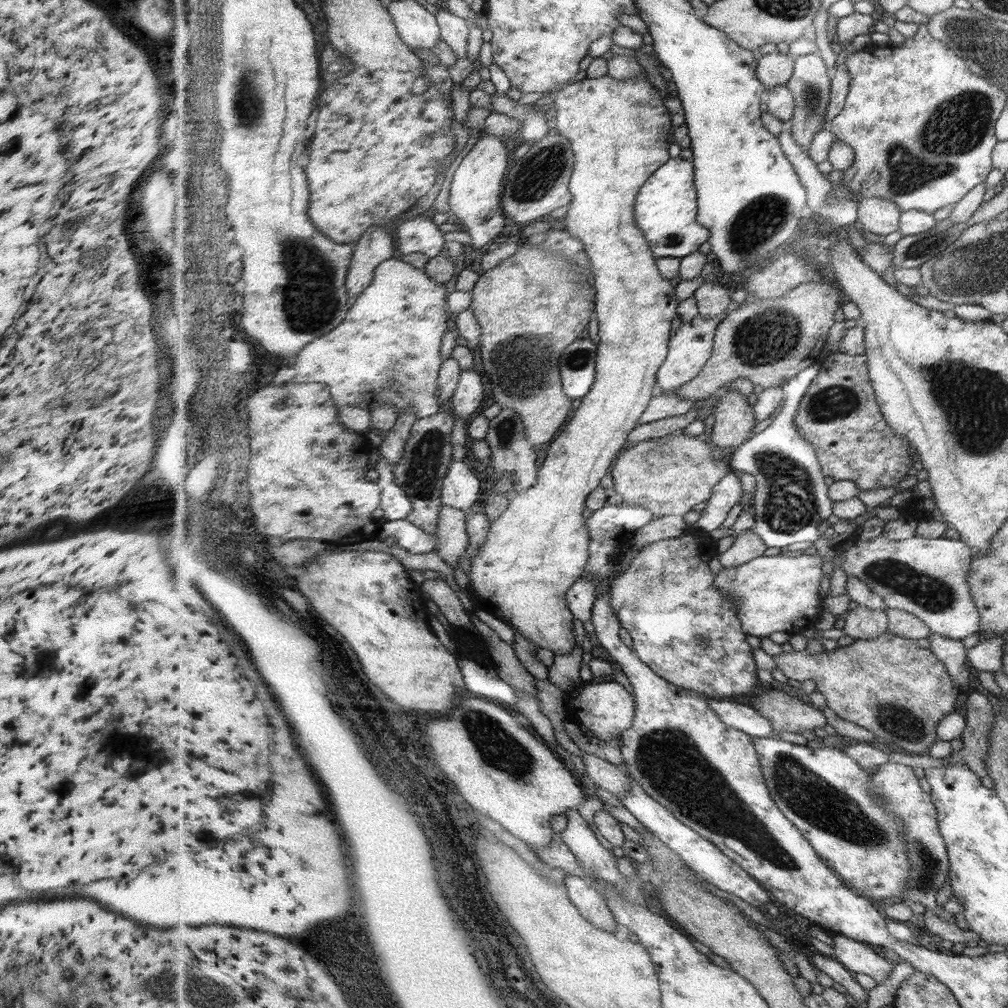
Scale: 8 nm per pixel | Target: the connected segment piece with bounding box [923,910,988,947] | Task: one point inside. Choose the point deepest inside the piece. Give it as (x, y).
(941, 929)

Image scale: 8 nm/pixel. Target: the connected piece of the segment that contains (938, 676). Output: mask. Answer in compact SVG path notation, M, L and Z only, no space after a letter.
M891 632L873 640L856 640L823 654L793 650L773 658L788 678L814 680L816 690L841 718L870 730L885 743L900 746L909 754L923 754L941 739L941 723L955 712L961 691L933 651L921 648L916 640Z

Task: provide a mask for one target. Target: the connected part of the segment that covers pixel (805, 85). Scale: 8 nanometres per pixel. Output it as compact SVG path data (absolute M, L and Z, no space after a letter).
M817 51L796 58L795 73L793 79L785 85L791 89L796 100L794 117L791 120L793 134L804 149L809 150L813 136L825 128L826 114L831 100L832 80L829 78L827 64Z

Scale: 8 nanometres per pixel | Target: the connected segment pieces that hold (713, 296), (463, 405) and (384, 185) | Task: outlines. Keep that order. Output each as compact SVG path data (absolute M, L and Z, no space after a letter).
M712 281L699 288L694 297L700 308L700 315L705 318L721 316L735 306L734 301L729 296L729 290Z
M473 369L461 371L460 383L452 398L453 414L465 420L483 404L483 380Z
M359 67L355 69L355 72L346 76L341 75L334 80L339 80L339 82L335 82L335 86L327 88L327 92L322 94L318 100L319 120L317 120L317 134L315 134L313 144L311 144L311 162L308 162L307 167L311 191L310 217L319 230L322 230L334 241L356 244L370 228L373 228L376 224L387 226L389 222L393 222L399 217L402 218L405 212L409 212L409 208L413 208L423 196L429 194L429 190L437 182L442 160L457 148L457 140L455 140L455 134L453 134L453 116L455 116L455 112L451 107L451 98L445 98L439 92L439 88L435 88L435 84L426 75L414 77L411 73L398 70L377 69L372 71L367 67Z

